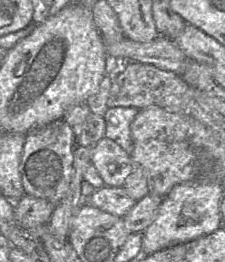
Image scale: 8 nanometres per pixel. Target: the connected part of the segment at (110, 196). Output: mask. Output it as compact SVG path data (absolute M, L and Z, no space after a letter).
M103 187L84 199L82 203L118 217L123 217L137 203L123 187Z

